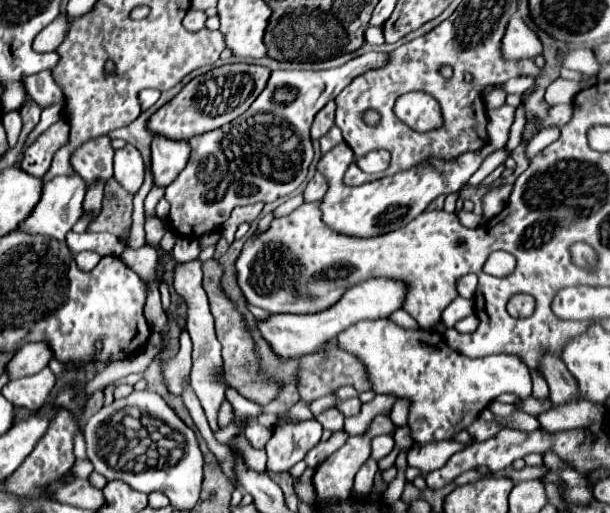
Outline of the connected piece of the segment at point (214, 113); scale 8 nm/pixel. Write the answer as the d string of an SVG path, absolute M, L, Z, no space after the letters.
M248 63L216 67L200 77L194 77L190 83L184 85L184 89L172 101L162 105L148 119L148 131L152 135L160 135L172 141L188 141L196 135L214 131L234 121L236 117L240 117L254 103L254 99L262 93L268 77L270 77L268 67L258 67L258 65L248 65Z

